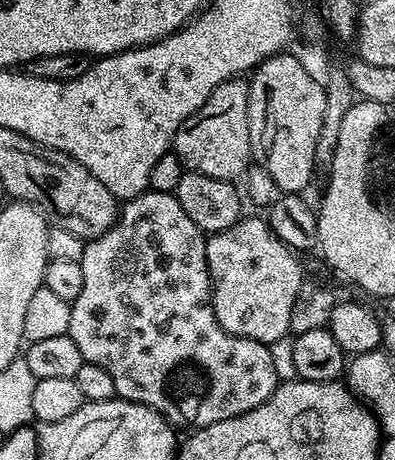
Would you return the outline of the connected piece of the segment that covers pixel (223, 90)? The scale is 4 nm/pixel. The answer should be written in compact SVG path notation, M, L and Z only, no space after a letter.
M232 78L222 81L211 90L207 102L195 110L179 126L175 134L171 148L181 159L182 165L188 171L207 174L211 178L236 181L237 176L244 177L251 164L251 149L249 147L249 119L247 118L247 106L249 105L249 80L245 78Z

